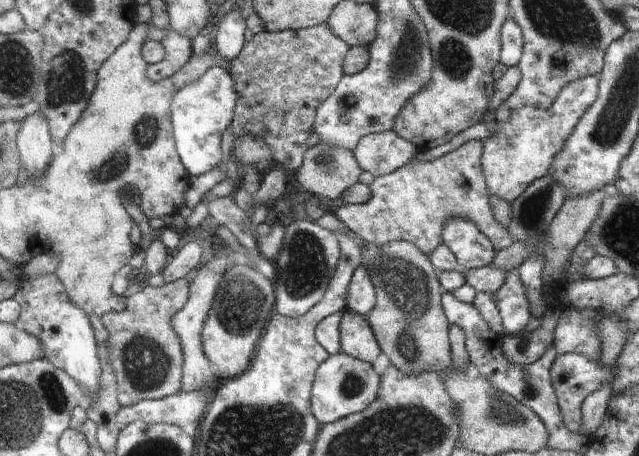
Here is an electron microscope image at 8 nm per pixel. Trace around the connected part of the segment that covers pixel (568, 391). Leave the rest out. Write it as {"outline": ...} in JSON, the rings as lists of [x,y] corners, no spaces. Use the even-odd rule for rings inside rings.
{"outline":[[[568,353],[559,355],[550,370],[550,382],[555,388],[555,394],[559,410],[562,411],[562,418],[575,433],[582,430],[584,424],[584,405],[585,402],[594,395],[594,393],[604,384],[611,383],[616,378],[618,372],[618,360],[611,368],[602,366],[602,361],[594,362],[585,358],[585,356]]]}

